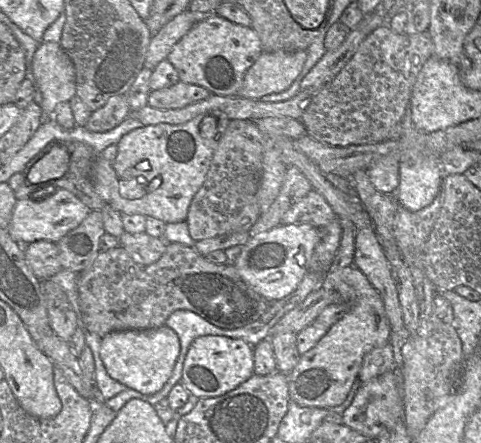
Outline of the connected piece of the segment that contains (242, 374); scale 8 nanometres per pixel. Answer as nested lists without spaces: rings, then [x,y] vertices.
[[[209,335],[195,339],[183,365],[181,383],[190,396],[222,396],[247,381],[254,374],[254,348],[242,339]]]

